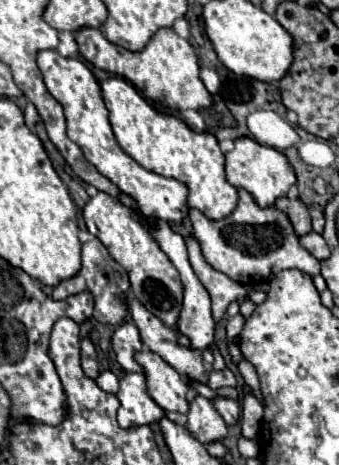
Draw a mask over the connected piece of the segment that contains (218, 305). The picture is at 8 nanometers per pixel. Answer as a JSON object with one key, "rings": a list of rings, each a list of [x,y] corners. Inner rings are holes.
{"rings":[[[188,236],[186,238],[186,246],[188,246],[190,264],[192,264],[196,276],[200,278],[200,282],[204,284],[204,288],[208,290],[208,294],[212,298],[212,318],[214,318],[214,322],[220,322],[224,318],[228,304],[234,302],[234,300],[250,298],[254,304],[262,304],[266,300],[266,292],[254,290],[254,288],[248,288],[248,286],[242,286],[242,284],[230,280],[226,274],[214,270],[202,258],[200,244],[194,240],[194,236]]]}

